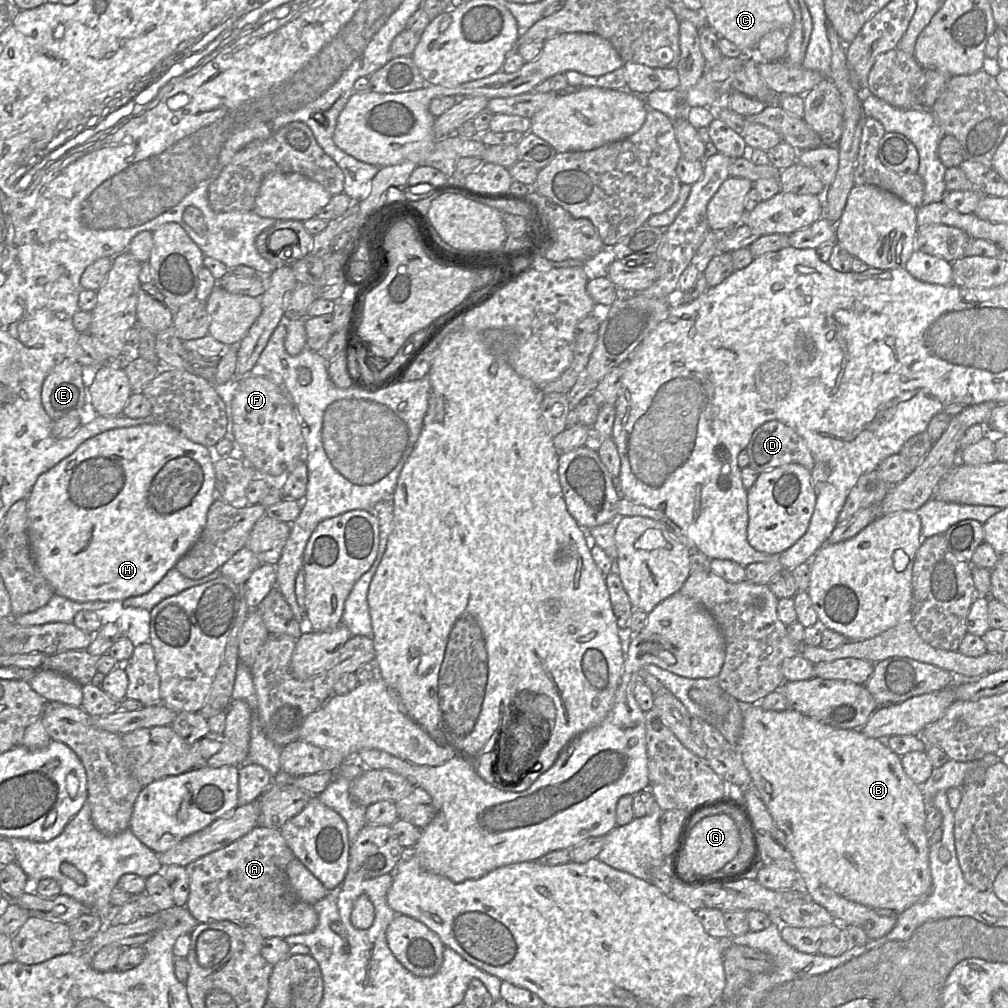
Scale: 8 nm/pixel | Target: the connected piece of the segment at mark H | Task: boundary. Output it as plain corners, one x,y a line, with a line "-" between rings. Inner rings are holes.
143,424
115,428
83,442
71,455
41,474
27,497
27,532
34,561
54,590
75,602
123,601
149,592
166,573
198,541
206,525
207,513
217,498
213,450
194,443
172,427
162,424

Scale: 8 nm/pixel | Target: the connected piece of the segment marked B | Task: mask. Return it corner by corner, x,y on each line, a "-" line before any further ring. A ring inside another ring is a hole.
753,704
745,707
741,736
735,748
749,771
753,788
766,805
777,827
785,834
787,847
799,876
799,885
811,900
830,912
835,922
857,926
866,933
869,940
878,939
894,928
902,912
929,894
932,877
929,841
925,829
926,811
921,787
908,777
902,767
900,756
894,753
885,741
867,737
859,729
832,727
792,708
770,711
764,710
759,704

